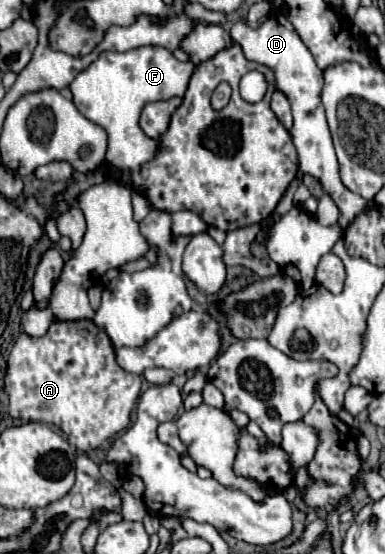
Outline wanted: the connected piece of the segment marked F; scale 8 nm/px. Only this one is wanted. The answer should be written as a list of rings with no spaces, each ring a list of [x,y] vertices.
[[[138,47],[126,53],[106,51],[88,69],[78,73],[70,83],[74,105],[86,119],[104,127],[108,133],[106,163],[118,169],[136,171],[140,165],[156,155],[158,141],[144,135],[138,125],[140,111],[150,101],[166,101],[170,97],[184,97],[188,81],[194,73],[194,63],[178,61],[164,47]]]

